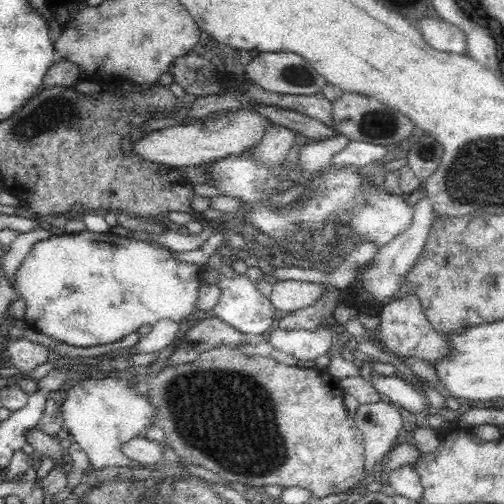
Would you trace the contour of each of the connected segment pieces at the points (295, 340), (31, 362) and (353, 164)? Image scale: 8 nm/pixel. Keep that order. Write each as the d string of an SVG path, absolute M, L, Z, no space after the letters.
M322 325L318 330L281 330L276 326L271 329L269 344L276 350L292 355L298 360L313 360L318 356L331 353L332 331L329 325Z
M25 336L8 343L8 354L12 367L21 372L30 373L33 368L50 360L50 349L34 343Z
M349 140L346 147L332 156L331 166L335 168L349 167L355 169L367 164L380 162L390 147Z

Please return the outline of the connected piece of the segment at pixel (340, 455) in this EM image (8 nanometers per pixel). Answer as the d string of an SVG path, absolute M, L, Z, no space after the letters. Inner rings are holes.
M220 346L202 352L196 360L189 363L162 369L159 373L144 380L143 388L146 392L146 399L150 399L150 406L154 407L154 424L164 431L165 441L172 450L180 458L184 458L187 464L208 468L228 482L242 484L242 486L238 486L239 488L255 487L260 489L271 484L277 484L284 489L289 486L300 486L300 488L309 490L313 494L312 498L324 498L330 494L340 494L365 478L364 435L346 411L343 403L344 390L340 386L339 380L332 377L326 370L316 367L303 369L298 366L288 366L274 358L262 358L255 354L248 357L237 347Z

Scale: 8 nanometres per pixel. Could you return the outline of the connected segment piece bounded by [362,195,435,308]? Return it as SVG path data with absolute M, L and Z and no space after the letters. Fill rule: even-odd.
M423 197L414 206L412 206L412 222L410 226L400 232L398 236L394 236L386 246L382 246L379 251L373 257L374 264L370 264L370 268L366 269L366 272L362 274L362 288L368 292L368 296L374 300L374 306L382 306L384 302L388 302L400 288L400 282L408 270L412 268L412 264L420 256L422 248L424 248L424 242L430 234L430 228L432 228L433 204L429 197Z

